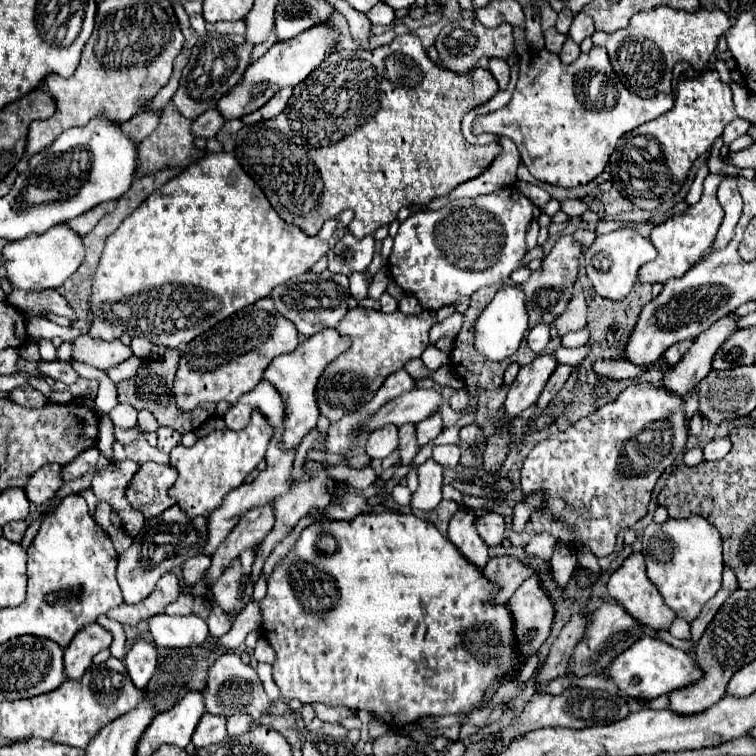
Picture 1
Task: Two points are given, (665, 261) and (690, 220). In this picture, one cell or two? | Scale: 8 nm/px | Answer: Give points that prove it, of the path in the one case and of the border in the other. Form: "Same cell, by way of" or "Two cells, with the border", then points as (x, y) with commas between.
Same cell, by way of (674, 241), (690, 234)

